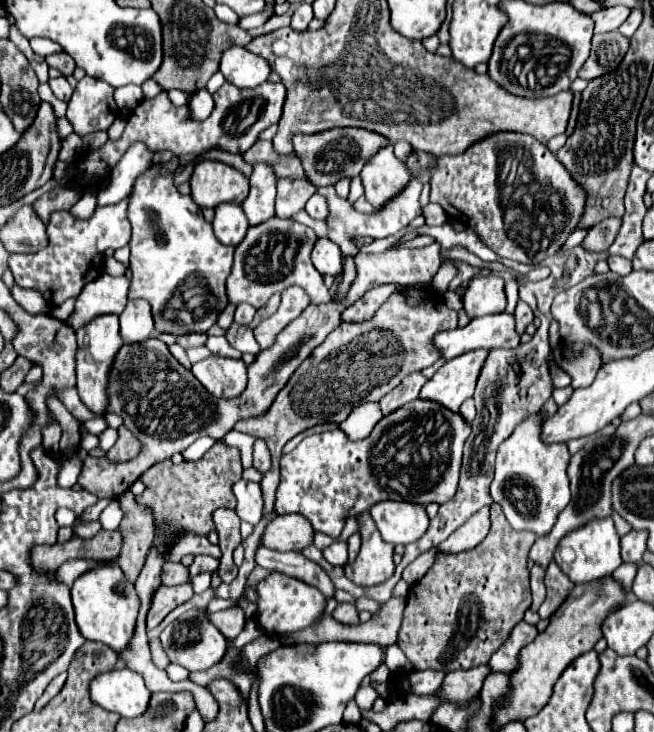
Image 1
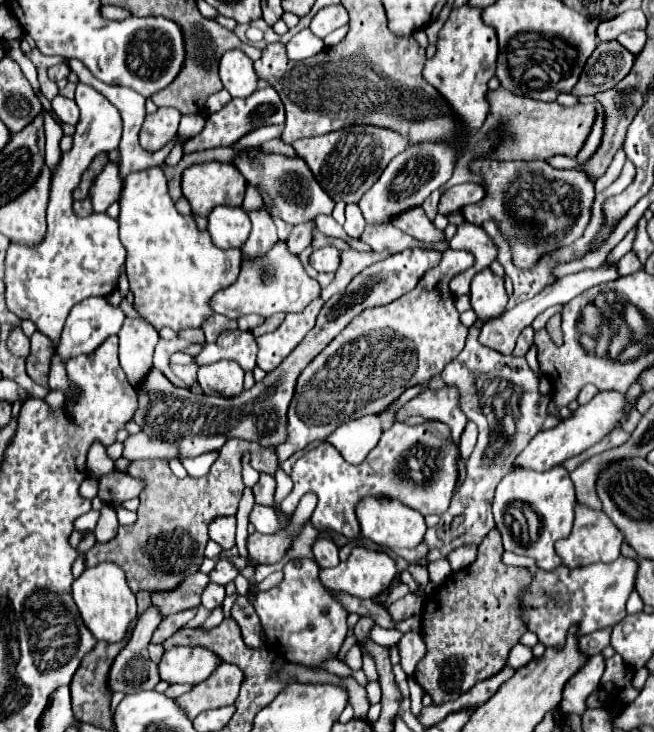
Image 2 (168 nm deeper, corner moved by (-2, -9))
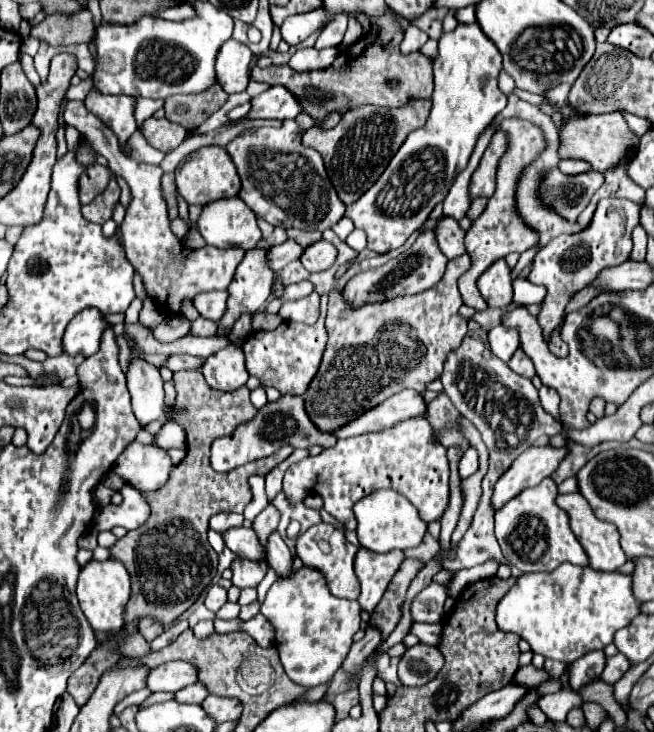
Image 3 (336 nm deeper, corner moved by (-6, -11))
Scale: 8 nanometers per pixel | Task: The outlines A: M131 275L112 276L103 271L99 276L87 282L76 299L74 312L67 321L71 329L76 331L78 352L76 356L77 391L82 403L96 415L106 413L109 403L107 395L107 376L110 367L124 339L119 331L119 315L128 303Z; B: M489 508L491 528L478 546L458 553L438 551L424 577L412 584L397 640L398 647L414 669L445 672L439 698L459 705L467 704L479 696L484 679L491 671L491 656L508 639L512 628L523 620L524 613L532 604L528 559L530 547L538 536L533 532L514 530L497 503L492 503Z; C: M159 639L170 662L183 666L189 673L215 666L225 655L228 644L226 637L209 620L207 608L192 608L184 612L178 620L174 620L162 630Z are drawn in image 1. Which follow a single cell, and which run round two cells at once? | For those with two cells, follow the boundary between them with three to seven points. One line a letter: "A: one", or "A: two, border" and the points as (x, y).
A: two, border (118, 315), (100, 314), (86, 322), (76, 331)
B: two, border (488, 665), (481, 664), (465, 669), (453, 669), (446, 674)
C: one

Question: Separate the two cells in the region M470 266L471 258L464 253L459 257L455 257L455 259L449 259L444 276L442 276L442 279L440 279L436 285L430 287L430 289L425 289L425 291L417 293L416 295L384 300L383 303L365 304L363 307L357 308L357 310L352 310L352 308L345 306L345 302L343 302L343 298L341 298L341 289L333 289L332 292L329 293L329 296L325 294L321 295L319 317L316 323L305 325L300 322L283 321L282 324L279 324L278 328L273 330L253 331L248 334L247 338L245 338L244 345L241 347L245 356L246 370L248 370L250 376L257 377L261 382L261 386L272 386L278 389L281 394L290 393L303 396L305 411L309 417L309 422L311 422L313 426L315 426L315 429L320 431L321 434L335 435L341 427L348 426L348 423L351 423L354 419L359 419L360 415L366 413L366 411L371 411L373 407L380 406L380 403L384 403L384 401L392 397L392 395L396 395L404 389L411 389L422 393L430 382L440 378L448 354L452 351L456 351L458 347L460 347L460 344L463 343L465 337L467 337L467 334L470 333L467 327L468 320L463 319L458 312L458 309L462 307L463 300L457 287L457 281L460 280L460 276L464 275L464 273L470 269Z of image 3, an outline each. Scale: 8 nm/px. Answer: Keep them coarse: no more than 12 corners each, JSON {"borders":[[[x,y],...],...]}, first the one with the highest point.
{"borders":[[[464,253],[416,295],[345,306],[303,395],[321,434],[422,393],[470,333]],[[329,296],[312,325],[283,321],[241,348],[249,375],[303,396],[327,345]]]}

